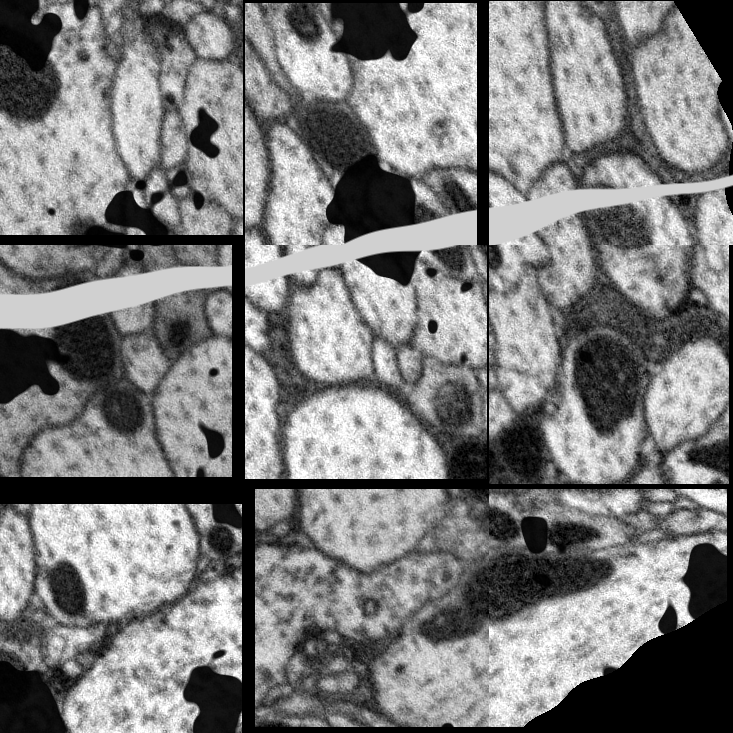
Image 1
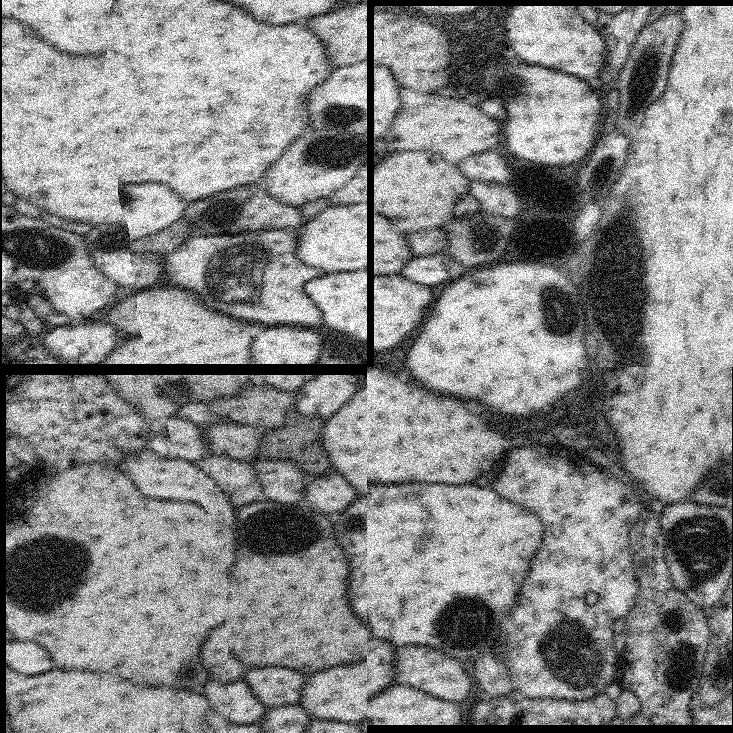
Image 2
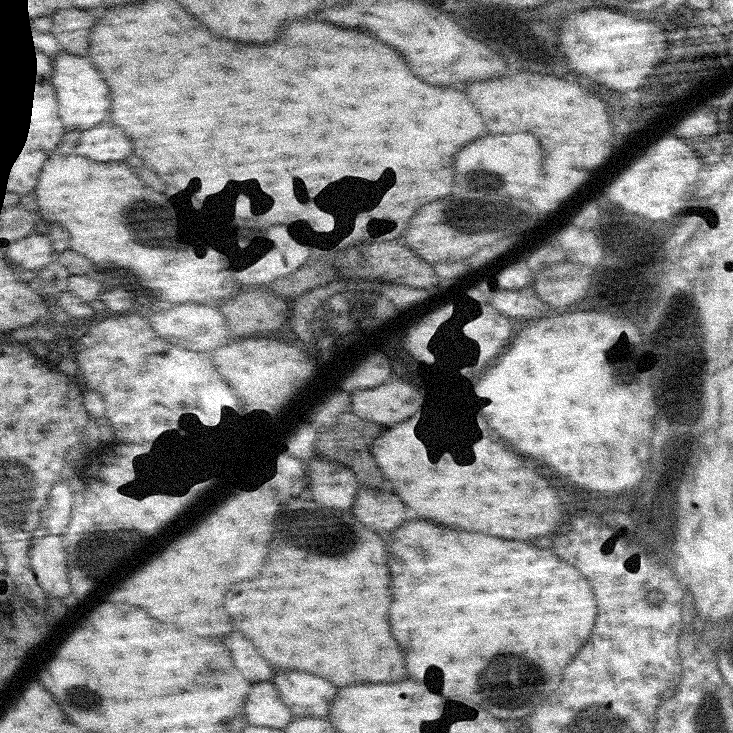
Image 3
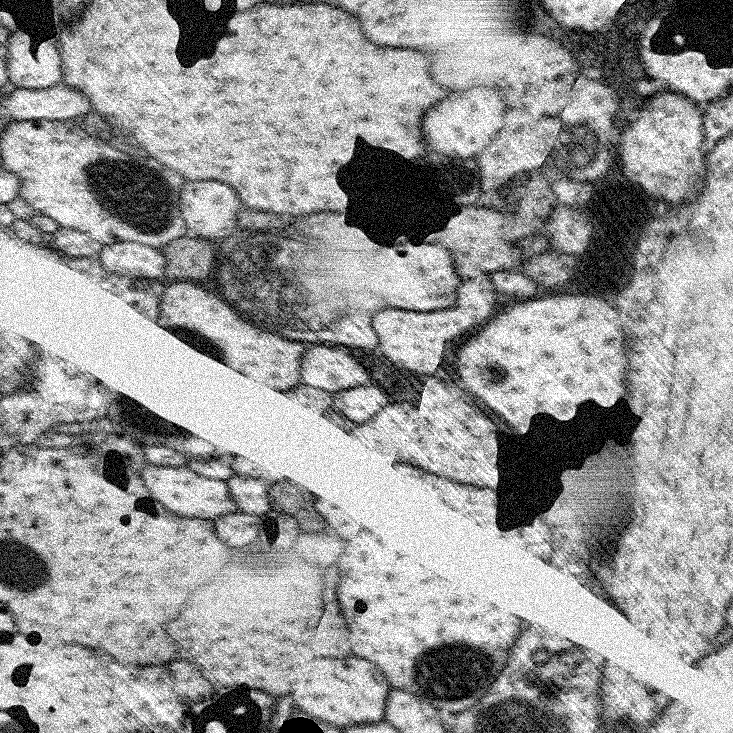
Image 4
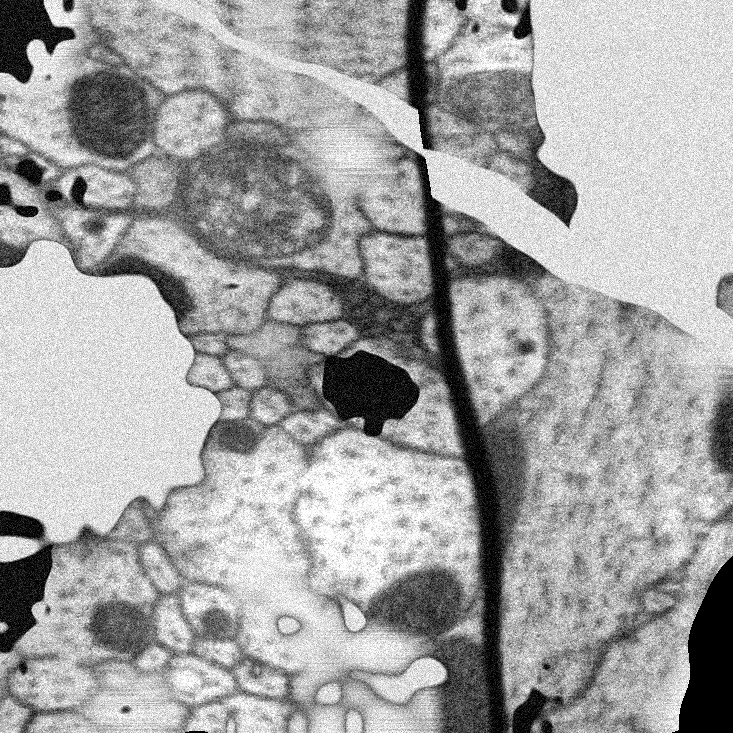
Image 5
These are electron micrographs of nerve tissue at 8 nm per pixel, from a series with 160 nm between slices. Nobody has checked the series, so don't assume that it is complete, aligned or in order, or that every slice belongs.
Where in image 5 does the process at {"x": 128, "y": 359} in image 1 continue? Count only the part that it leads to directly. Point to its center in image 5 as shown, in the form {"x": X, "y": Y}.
{"x": 307, "y": 427}

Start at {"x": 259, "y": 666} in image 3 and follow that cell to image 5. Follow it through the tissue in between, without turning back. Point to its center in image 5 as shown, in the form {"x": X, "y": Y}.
{"x": 165, "y": 578}

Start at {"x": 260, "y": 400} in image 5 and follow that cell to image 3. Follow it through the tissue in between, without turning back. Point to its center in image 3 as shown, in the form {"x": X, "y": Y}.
{"x": 329, "y": 484}

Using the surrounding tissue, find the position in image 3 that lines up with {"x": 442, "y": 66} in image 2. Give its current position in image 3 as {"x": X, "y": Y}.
{"x": 573, "y": 143}

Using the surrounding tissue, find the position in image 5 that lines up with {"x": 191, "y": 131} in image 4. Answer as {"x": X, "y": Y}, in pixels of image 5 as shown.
{"x": 162, "y": 41}

